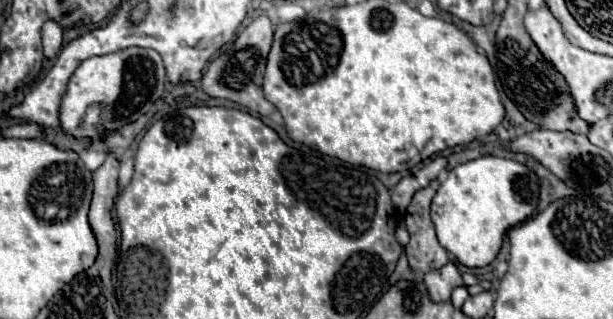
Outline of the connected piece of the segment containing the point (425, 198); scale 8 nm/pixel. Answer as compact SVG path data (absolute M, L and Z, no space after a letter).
M437 180L431 182L427 188L421 188L413 196L413 200L405 212L407 232L411 236L409 244L405 246L405 254L407 254L409 266L413 272L439 270L441 266L445 266L449 262L447 250L439 244L431 216L429 216L431 200L433 200L437 188L439 188Z

